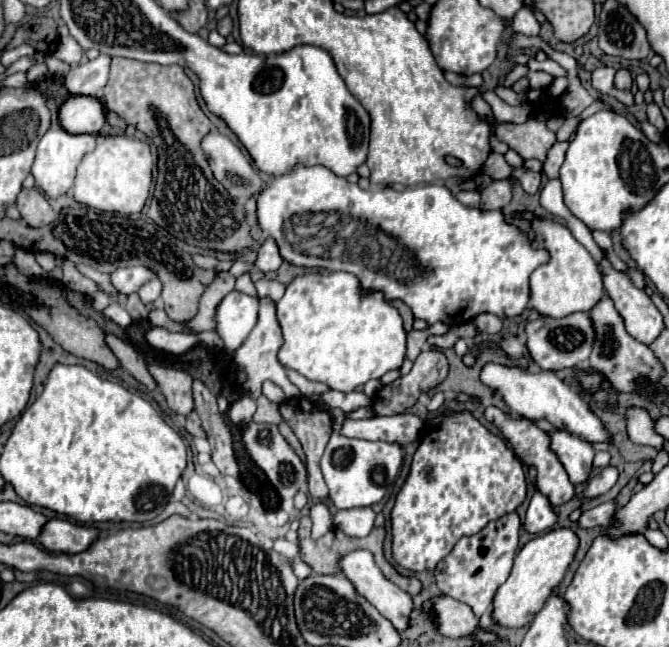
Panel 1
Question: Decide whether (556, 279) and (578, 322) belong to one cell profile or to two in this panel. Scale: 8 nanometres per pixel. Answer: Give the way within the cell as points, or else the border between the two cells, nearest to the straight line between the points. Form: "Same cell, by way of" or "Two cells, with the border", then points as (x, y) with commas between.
Two cells, with the border (537, 316), (563, 318), (568, 317), (570, 314), (573, 313), (588, 312)

